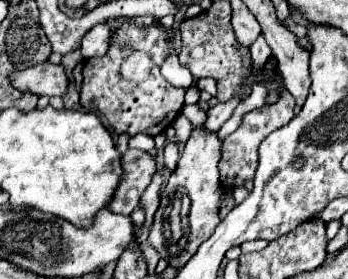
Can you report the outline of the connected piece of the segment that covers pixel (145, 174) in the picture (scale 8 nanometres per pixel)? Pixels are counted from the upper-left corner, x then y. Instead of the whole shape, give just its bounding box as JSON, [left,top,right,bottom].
[109,149,157,215]

